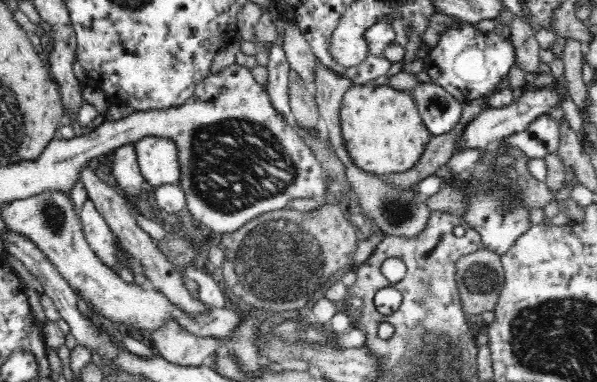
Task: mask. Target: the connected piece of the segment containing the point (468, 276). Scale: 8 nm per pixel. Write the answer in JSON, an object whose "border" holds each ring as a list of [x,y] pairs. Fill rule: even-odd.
{"border":[[[488,250],[464,255],[457,262],[456,284],[466,315],[495,312],[505,281],[501,257]]]}

